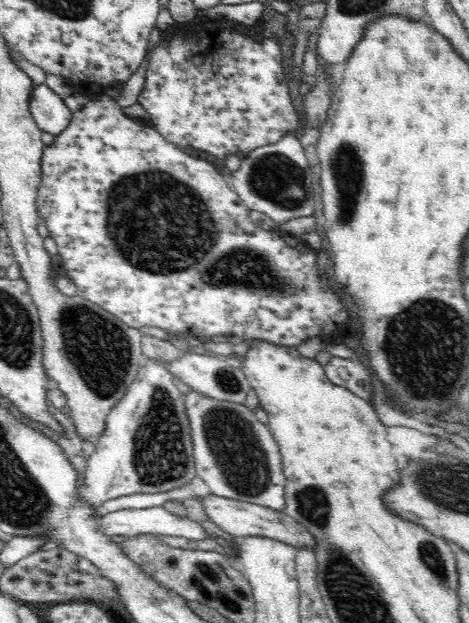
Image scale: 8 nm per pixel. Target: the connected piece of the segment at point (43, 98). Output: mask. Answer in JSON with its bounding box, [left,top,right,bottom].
[28,85,70,132]

